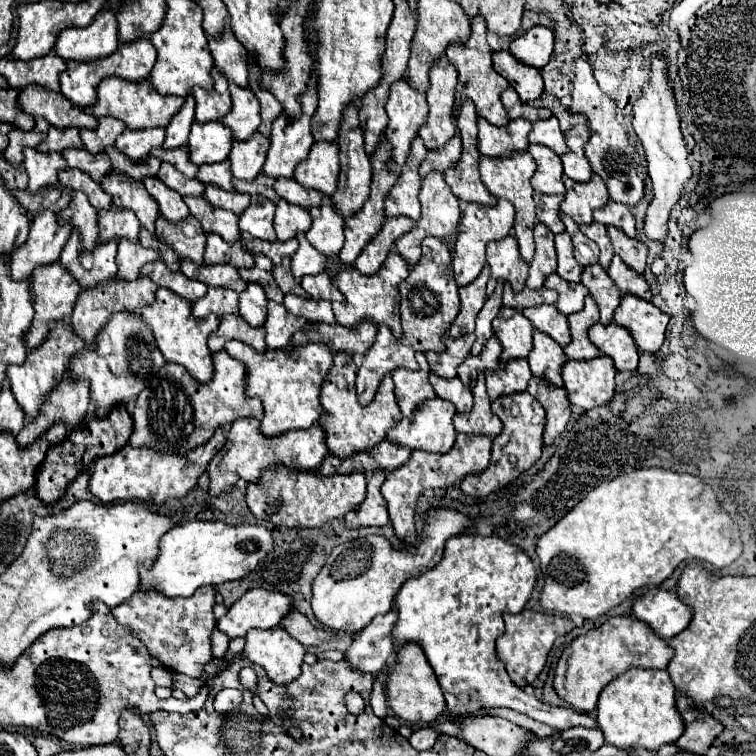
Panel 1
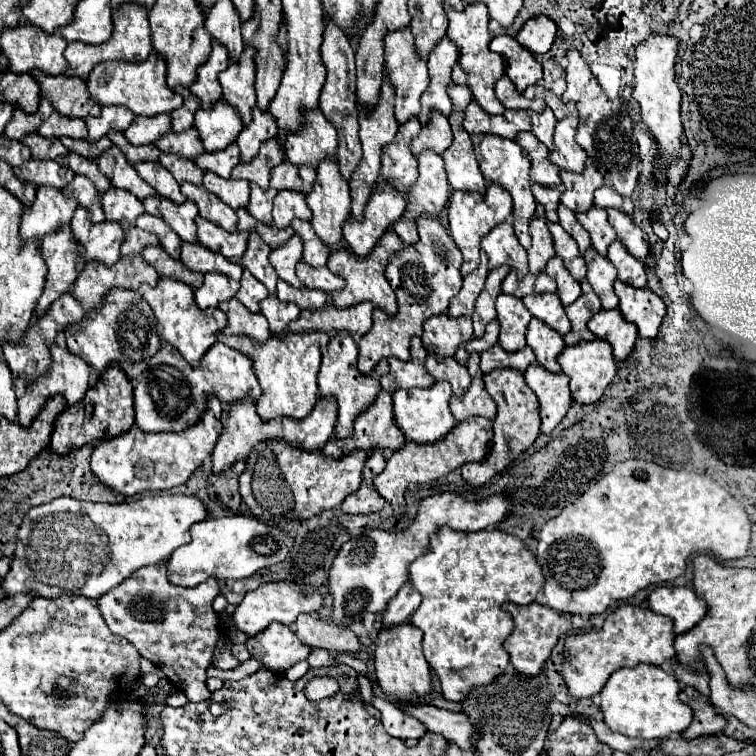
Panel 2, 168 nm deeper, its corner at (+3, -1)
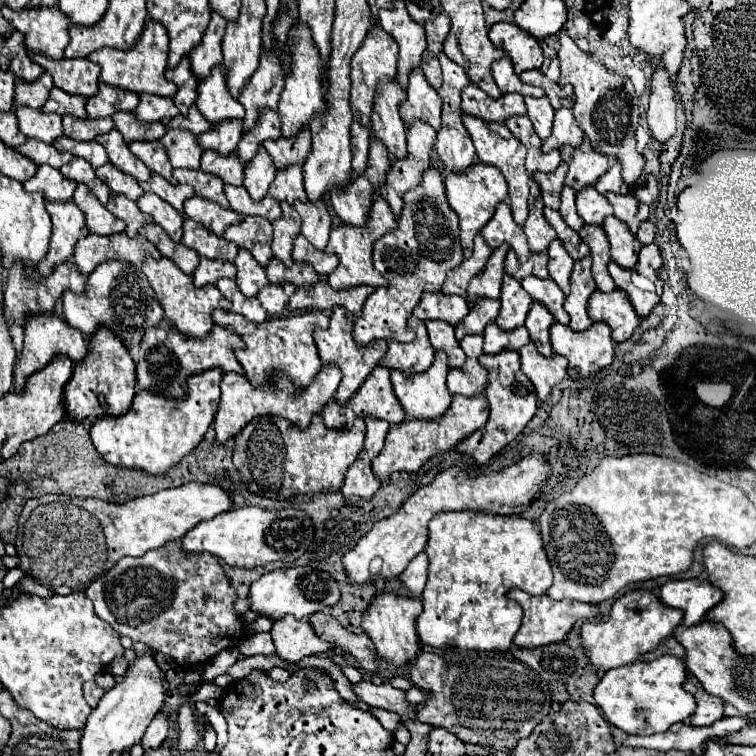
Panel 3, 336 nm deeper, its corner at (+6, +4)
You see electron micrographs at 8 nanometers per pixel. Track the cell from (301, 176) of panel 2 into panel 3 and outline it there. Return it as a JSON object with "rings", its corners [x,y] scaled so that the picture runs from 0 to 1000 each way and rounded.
{"rings":[[[405,165],[389,181],[370,181],[362,187],[349,187],[347,192],[362,208],[362,218],[368,224],[381,221],[386,216],[399,216],[410,202],[410,168]]]}

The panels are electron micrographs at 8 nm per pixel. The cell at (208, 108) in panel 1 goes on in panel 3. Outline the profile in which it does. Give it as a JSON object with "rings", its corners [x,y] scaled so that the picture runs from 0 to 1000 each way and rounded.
{"rings":[[[288,15],[280,17],[278,33],[272,36],[272,41],[267,46],[265,60],[251,67],[254,91],[257,91],[257,97],[265,104],[275,102],[278,91],[283,86],[294,83],[294,49],[296,49],[296,38],[299,38],[299,25]]]}

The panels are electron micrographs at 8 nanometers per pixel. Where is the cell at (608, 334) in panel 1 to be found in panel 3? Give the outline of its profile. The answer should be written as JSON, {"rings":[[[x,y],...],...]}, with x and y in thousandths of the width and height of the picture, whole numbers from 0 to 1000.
{"rings":[[[788,382],[778,398],[778,417],[783,425],[804,427],[810,435],[810,448],[817,454],[833,448],[836,438],[847,427],[844,414],[823,382],[812,382],[807,388]]]}

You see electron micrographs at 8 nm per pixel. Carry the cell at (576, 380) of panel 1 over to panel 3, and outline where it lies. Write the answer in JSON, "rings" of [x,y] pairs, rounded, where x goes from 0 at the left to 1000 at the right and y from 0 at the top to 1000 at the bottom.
{"rings":[[[796,425],[783,427],[772,438],[757,438],[751,430],[733,427],[728,435],[730,462],[751,475],[751,496],[757,501],[778,499],[812,475],[812,451],[807,433]]]}

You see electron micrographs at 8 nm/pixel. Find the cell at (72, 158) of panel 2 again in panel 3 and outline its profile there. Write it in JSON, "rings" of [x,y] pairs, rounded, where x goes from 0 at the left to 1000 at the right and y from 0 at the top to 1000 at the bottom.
{"rings":[[[79,179],[77,189],[79,189],[79,194],[85,200],[93,200],[93,202],[98,202],[103,208],[111,208],[124,224],[130,224],[138,216],[143,216],[140,197],[127,187],[98,187],[98,184],[87,181],[87,179]]]}

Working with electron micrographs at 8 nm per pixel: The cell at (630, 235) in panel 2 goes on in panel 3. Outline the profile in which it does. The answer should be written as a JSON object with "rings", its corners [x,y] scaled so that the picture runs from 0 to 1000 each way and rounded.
{"rings":[[[836,253],[828,255],[828,258],[802,255],[802,263],[810,269],[812,284],[817,290],[823,290],[825,295],[831,295],[831,300],[833,300],[836,308],[841,308],[844,300],[857,290],[860,274],[854,269],[847,269]]]}

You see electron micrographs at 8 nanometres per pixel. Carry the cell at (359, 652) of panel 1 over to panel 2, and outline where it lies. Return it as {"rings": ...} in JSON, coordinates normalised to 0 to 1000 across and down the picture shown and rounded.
{"rings":[[[541,770],[528,780],[528,786],[520,791],[520,796],[515,796],[509,812],[507,812],[507,831],[522,831],[533,823],[541,820],[541,812],[546,807],[552,807],[552,802],[557,799],[557,788],[552,788],[552,780],[546,780],[546,775],[541,775]]]}

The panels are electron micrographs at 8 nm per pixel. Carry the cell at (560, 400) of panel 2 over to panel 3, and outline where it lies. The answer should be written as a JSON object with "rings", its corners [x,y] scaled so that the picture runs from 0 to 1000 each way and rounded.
{"rings":[[[706,451],[696,454],[685,467],[690,472],[690,491],[706,507],[712,528],[722,530],[728,525],[728,515],[751,496],[749,472],[735,467],[730,472],[720,472],[712,467]]]}

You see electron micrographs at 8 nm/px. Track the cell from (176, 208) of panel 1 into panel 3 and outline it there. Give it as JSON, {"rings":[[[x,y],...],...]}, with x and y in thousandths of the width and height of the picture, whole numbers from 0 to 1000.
{"rings":[[[175,187],[172,189],[172,200],[180,208],[185,208],[198,226],[214,231],[225,242],[235,242],[228,234],[228,218],[225,218],[220,197],[214,194],[212,187]]]}

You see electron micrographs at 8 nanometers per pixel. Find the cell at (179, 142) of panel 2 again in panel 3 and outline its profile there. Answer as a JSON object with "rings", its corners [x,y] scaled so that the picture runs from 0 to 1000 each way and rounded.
{"rings":[[[259,139],[251,142],[249,152],[235,152],[235,155],[220,157],[217,163],[220,163],[220,171],[249,171],[249,173],[254,173],[257,179],[265,179],[265,176],[270,176],[272,171],[280,168],[280,163],[267,155],[267,149],[262,147]]]}

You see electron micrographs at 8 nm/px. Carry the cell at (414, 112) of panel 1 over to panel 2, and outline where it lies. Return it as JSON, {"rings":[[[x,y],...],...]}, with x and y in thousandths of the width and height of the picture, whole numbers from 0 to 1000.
{"rings":[[[541,37],[525,40],[512,45],[509,53],[509,98],[522,119],[522,156],[525,164],[536,164],[541,156],[554,153],[557,148],[557,124],[567,114],[567,98],[565,98],[565,85],[557,82],[549,69],[546,69],[546,45],[541,45]]]}

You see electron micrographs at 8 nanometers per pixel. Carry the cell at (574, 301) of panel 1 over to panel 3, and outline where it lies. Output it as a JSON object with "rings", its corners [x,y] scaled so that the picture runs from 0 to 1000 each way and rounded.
{"rings":[[[733,316],[725,327],[728,335],[728,345],[725,345],[725,358],[728,366],[738,374],[738,380],[751,390],[754,388],[754,361],[757,361],[757,351],[759,343],[754,343],[754,337],[749,335],[749,329],[743,327],[741,316]]]}

